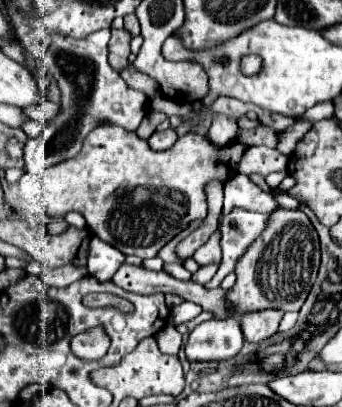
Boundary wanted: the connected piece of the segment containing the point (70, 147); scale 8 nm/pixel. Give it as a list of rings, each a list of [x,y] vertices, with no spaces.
[[[100,29],[84,39],[60,37],[60,33],[50,37],[50,51],[44,53],[40,63],[48,69],[50,75],[54,75],[60,85],[62,113],[50,121],[36,139],[26,141],[26,171],[40,173],[50,165],[72,159],[80,151],[84,137],[100,121],[110,121],[112,125],[120,125],[128,131],[138,129],[142,117],[146,115],[144,103],[148,97],[142,91],[130,89],[126,81],[108,65],[108,39],[110,29]]]

